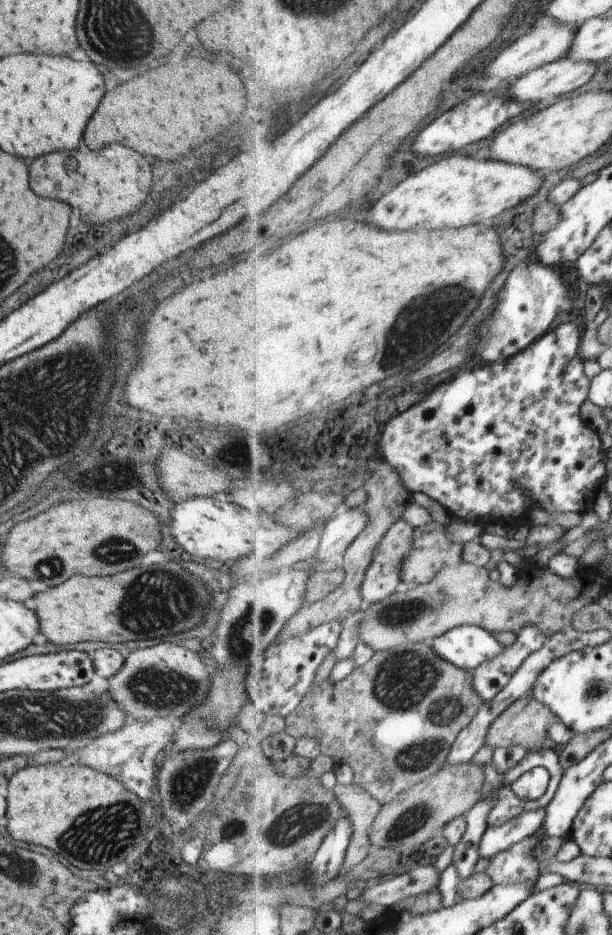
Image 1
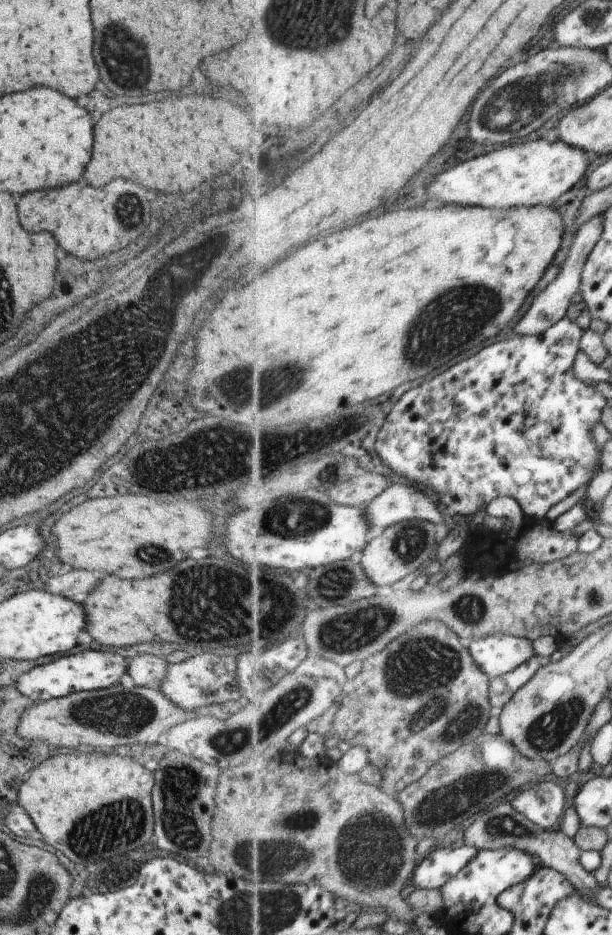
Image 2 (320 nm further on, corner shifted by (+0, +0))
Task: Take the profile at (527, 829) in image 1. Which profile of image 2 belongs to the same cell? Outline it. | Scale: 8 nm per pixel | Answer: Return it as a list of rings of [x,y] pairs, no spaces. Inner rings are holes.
[[[467,844],[460,845],[459,847],[450,847],[449,845],[441,846],[438,850],[433,851],[422,860],[414,871],[412,884],[416,889],[441,889],[449,881],[453,880],[455,876],[466,869],[467,866],[475,860],[478,854],[479,849]]]

